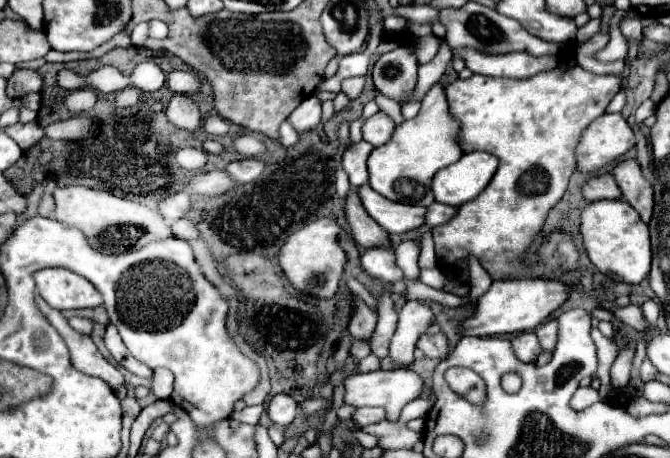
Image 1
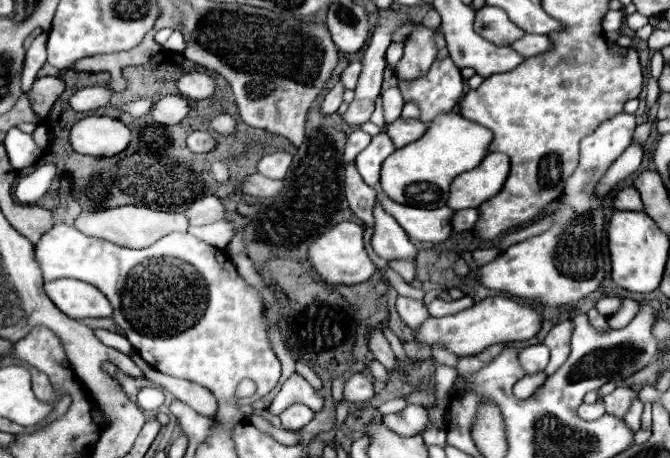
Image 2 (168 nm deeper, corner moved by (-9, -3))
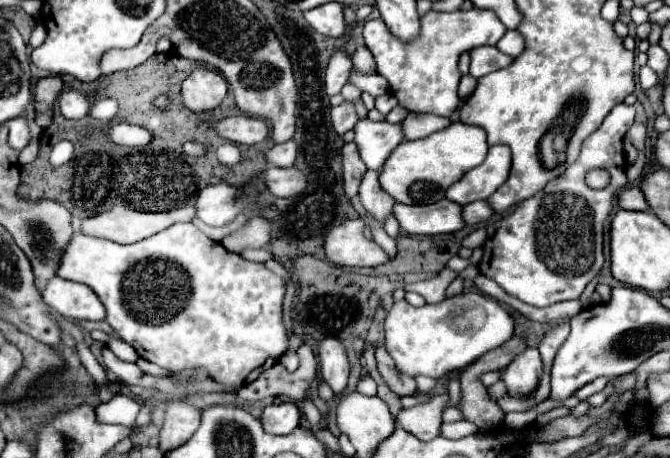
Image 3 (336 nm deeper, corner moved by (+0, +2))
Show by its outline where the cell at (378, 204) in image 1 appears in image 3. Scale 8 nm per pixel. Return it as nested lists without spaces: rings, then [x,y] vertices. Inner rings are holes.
[[[443,198],[435,204],[407,206],[395,204],[393,214],[397,216],[401,230],[407,234],[449,234],[465,226],[461,216],[463,206]]]

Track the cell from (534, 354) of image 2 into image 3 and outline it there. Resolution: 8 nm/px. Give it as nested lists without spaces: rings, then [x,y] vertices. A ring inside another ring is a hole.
[[[527,348],[515,362],[511,362],[503,370],[503,382],[507,386],[507,394],[513,398],[529,398],[541,380],[543,374],[543,364],[541,364],[541,354],[537,348]]]

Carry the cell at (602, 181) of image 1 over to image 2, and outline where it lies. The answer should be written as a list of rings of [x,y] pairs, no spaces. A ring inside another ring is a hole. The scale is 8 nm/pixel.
[[[626,185],[620,191],[616,191],[612,197],[612,205],[614,209],[628,209],[628,211],[642,211],[644,207],[638,191],[632,185]]]

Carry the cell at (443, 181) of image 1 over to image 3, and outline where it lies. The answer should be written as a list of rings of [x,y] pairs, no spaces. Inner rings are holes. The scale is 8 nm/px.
[[[491,146],[485,162],[449,186],[447,198],[467,206],[475,200],[487,200],[511,172],[511,150],[507,146]]]

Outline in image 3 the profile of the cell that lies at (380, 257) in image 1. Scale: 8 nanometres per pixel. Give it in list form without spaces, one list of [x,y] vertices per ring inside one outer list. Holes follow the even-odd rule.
[[[367,170],[359,188],[359,196],[367,212],[371,212],[377,220],[385,220],[393,212],[395,200],[381,188],[379,174],[379,170]]]

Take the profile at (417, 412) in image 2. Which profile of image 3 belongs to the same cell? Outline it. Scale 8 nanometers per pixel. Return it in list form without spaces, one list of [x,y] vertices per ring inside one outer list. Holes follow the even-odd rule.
[[[435,394],[427,404],[401,410],[397,416],[397,426],[411,432],[423,442],[437,438],[441,434],[441,412],[447,400],[449,394]]]

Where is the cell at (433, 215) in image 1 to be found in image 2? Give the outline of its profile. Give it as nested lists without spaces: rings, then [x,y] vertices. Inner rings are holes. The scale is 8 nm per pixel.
[[[462,209],[456,211],[452,217],[452,229],[454,231],[470,231],[478,219],[478,209]]]

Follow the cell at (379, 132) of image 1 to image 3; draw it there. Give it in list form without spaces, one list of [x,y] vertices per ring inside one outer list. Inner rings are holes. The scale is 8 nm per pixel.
[[[407,114],[407,118],[401,124],[407,140],[419,140],[447,128],[451,120],[435,114]]]

